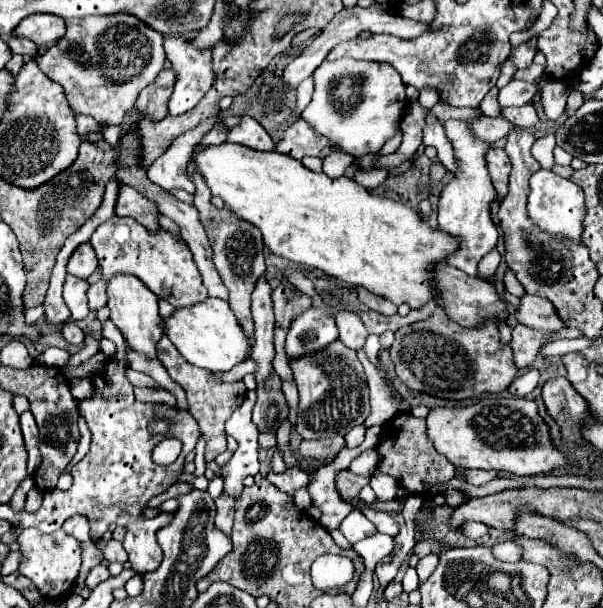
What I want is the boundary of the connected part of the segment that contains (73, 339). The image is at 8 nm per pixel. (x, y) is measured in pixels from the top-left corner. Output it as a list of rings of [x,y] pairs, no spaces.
[[[63,324],[63,338],[69,342],[69,344],[73,344],[73,346],[81,346],[83,344],[83,340],[85,340],[85,334],[83,334],[83,330],[77,326],[77,324]]]

